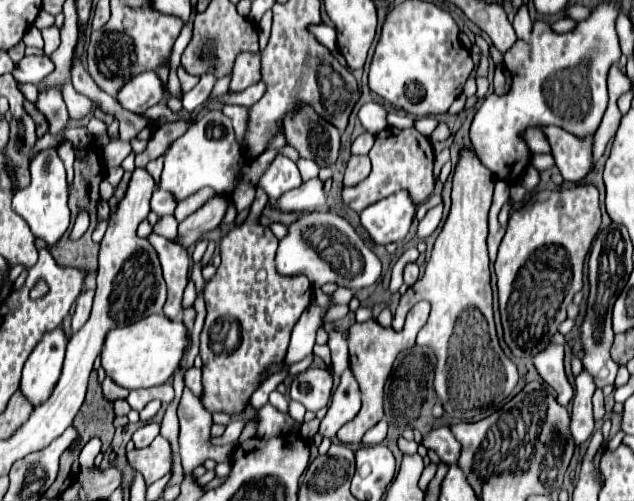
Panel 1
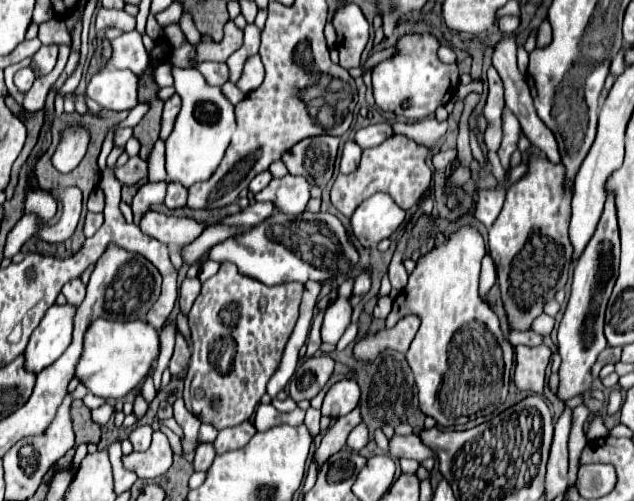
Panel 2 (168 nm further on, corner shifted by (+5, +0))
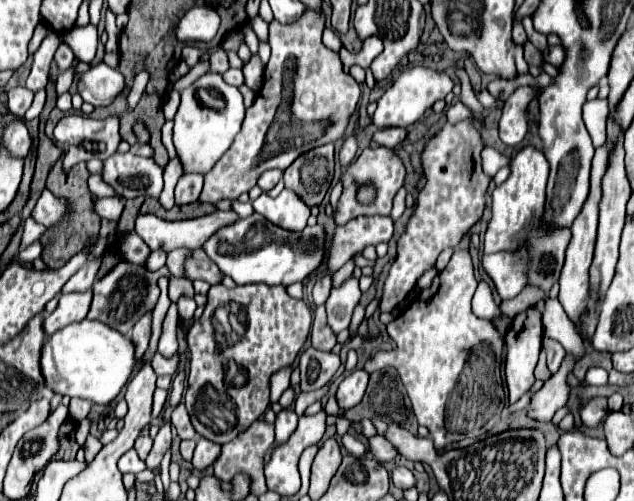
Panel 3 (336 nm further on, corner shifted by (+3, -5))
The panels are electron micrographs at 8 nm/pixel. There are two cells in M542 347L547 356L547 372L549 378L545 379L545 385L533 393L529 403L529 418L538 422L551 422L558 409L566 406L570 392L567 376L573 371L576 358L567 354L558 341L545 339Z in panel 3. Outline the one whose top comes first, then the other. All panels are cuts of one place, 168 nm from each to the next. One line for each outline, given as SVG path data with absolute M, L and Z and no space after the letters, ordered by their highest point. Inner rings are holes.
M545 339L542 342L542 347L546 351L547 372L549 372L549 375L555 374L561 368L563 360L566 359L568 354L563 346L555 340Z
M568 354L561 368L555 374L549 375L545 379L545 385L537 393L533 393L528 409L529 418L538 422L551 422L557 410L566 406L573 390L566 382L567 376L573 371L575 363L576 358Z

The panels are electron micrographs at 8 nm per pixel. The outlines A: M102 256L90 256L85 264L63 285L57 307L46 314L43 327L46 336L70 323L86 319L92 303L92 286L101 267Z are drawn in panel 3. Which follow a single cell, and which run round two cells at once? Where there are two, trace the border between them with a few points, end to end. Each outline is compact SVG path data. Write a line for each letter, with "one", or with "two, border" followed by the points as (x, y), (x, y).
A: two, border (91, 290), (76, 291), (61, 293)

